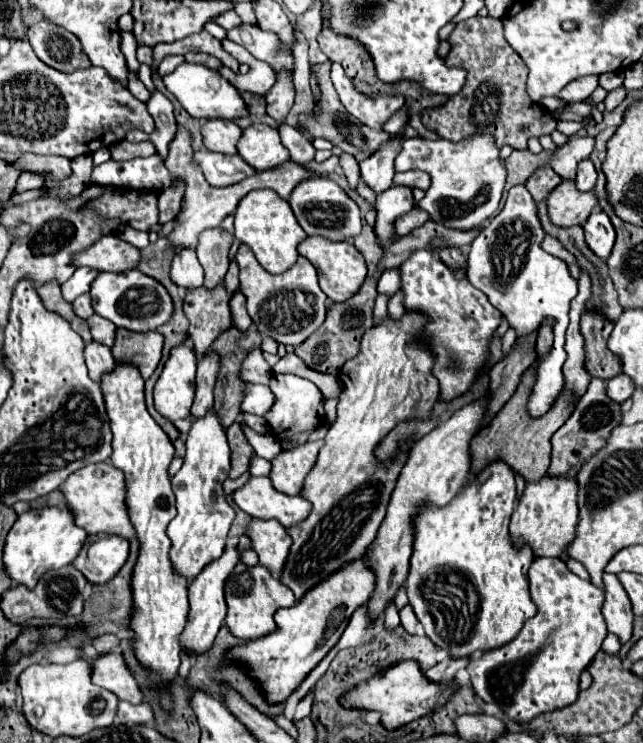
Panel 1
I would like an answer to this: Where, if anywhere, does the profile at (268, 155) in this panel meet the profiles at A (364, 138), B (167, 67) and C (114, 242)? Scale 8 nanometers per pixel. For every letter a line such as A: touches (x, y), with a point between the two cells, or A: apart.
A: apart
B: apart
C: apart

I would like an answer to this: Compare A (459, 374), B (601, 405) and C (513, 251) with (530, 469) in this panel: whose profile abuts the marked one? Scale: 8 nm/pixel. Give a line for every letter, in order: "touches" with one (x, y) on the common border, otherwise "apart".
A: apart
B: touches (556, 431)
C: touches (531, 393)

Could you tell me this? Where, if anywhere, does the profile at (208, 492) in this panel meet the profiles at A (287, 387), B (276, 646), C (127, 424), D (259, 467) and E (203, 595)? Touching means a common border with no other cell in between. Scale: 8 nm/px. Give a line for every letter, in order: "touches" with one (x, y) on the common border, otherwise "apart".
A: apart
B: apart
C: touches (168, 534)
D: apart
E: touches (212, 560)

